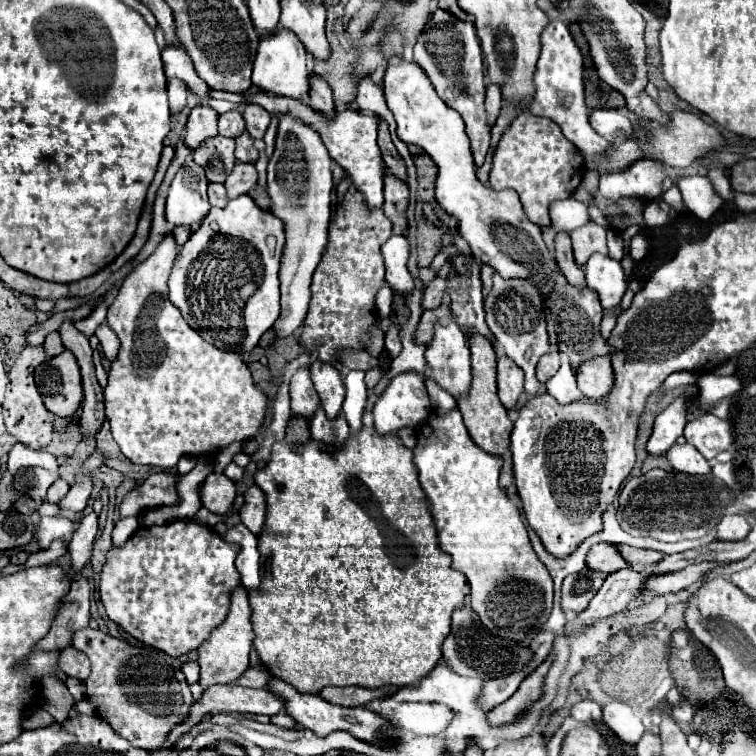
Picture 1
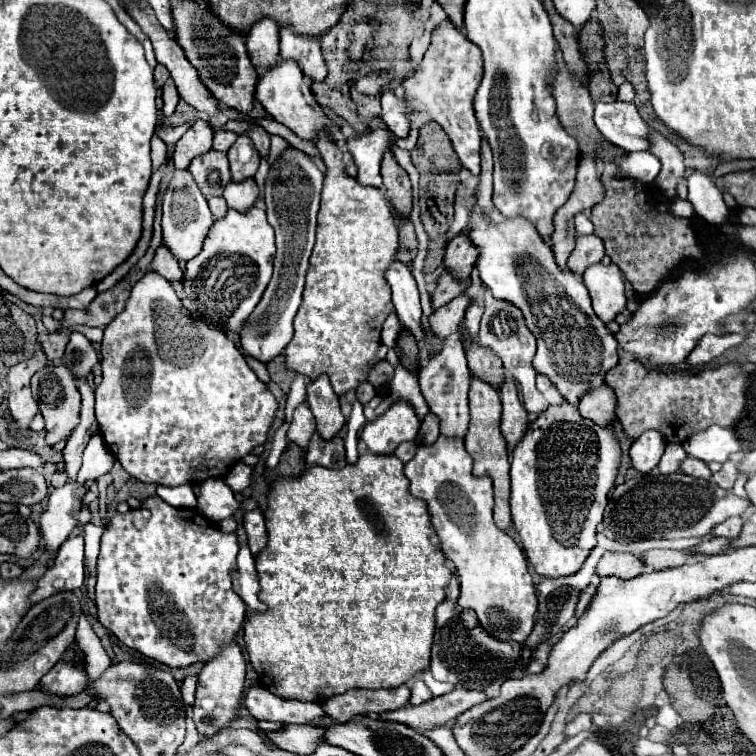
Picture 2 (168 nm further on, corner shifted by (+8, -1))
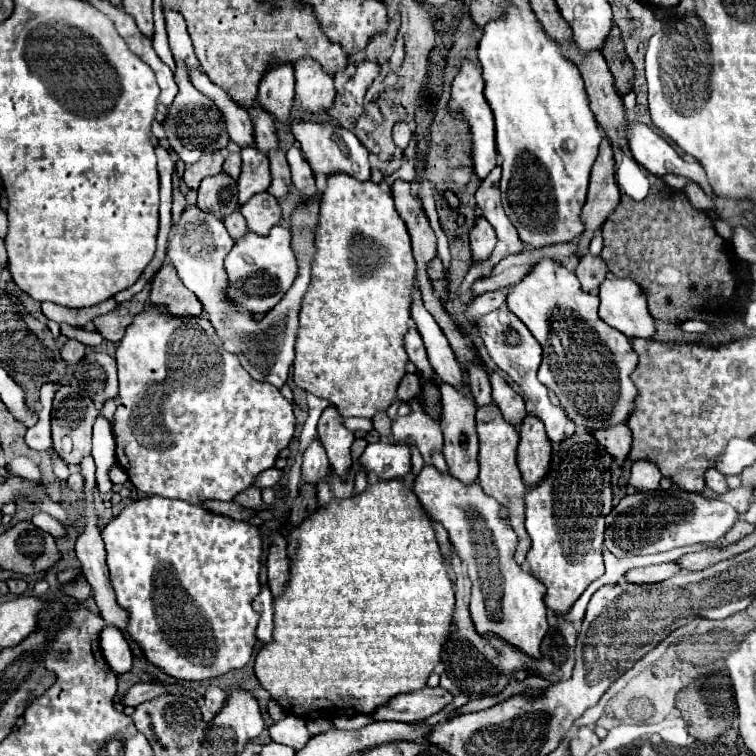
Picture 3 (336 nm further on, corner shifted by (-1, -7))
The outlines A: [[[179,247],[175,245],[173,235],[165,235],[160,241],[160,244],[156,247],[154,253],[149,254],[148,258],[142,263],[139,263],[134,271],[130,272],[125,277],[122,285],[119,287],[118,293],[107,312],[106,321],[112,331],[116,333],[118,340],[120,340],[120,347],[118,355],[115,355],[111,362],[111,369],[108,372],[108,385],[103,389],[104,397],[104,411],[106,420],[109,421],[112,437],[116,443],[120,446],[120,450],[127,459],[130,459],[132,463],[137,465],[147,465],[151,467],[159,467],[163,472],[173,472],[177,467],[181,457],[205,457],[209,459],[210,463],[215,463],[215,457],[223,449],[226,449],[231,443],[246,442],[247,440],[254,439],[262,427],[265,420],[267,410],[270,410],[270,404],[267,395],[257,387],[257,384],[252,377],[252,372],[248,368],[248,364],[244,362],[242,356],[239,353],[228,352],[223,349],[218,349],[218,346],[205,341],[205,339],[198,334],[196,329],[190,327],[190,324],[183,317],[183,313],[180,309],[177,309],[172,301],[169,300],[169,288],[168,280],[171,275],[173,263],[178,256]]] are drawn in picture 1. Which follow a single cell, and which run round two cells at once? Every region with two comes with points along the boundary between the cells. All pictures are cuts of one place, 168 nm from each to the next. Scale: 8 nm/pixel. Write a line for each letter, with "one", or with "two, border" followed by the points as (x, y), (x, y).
A: one

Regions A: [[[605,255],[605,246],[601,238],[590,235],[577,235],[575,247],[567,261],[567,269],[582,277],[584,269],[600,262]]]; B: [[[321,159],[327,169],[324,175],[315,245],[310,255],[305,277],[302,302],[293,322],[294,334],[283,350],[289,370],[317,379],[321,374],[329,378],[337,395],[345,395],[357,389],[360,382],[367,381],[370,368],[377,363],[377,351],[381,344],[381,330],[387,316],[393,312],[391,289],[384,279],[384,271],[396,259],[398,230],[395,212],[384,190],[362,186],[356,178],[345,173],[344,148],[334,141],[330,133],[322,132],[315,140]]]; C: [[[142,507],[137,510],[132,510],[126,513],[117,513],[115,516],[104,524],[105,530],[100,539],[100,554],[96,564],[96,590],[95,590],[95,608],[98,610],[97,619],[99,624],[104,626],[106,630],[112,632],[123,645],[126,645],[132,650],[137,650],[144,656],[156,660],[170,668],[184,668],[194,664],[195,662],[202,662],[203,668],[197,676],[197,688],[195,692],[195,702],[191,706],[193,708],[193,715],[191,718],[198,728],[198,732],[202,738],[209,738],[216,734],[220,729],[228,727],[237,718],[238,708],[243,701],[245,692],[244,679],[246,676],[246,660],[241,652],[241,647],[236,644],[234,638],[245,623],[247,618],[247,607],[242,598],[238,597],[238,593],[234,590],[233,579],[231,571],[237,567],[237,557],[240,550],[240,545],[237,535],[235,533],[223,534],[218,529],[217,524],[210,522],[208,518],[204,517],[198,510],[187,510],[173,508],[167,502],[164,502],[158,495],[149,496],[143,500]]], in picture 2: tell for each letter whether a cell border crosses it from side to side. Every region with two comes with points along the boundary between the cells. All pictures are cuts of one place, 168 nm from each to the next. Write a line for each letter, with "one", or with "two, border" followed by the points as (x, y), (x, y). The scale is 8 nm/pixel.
A: one
B: one
C: two, border (233, 639), (225, 642), (216, 654), (203, 663)

